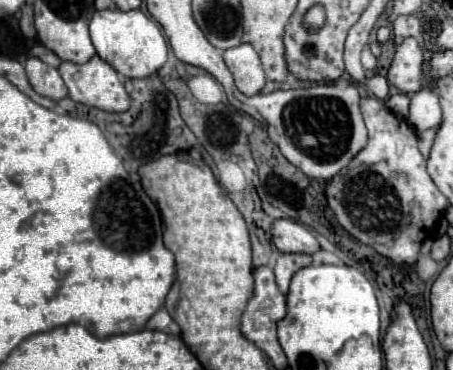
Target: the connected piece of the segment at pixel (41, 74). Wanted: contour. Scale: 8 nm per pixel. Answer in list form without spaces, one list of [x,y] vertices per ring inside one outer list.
[[[29,57],[25,63],[25,71],[27,71],[29,83],[35,93],[49,97],[53,101],[67,97],[67,87],[55,67],[49,67],[47,63],[43,63],[37,57]]]

